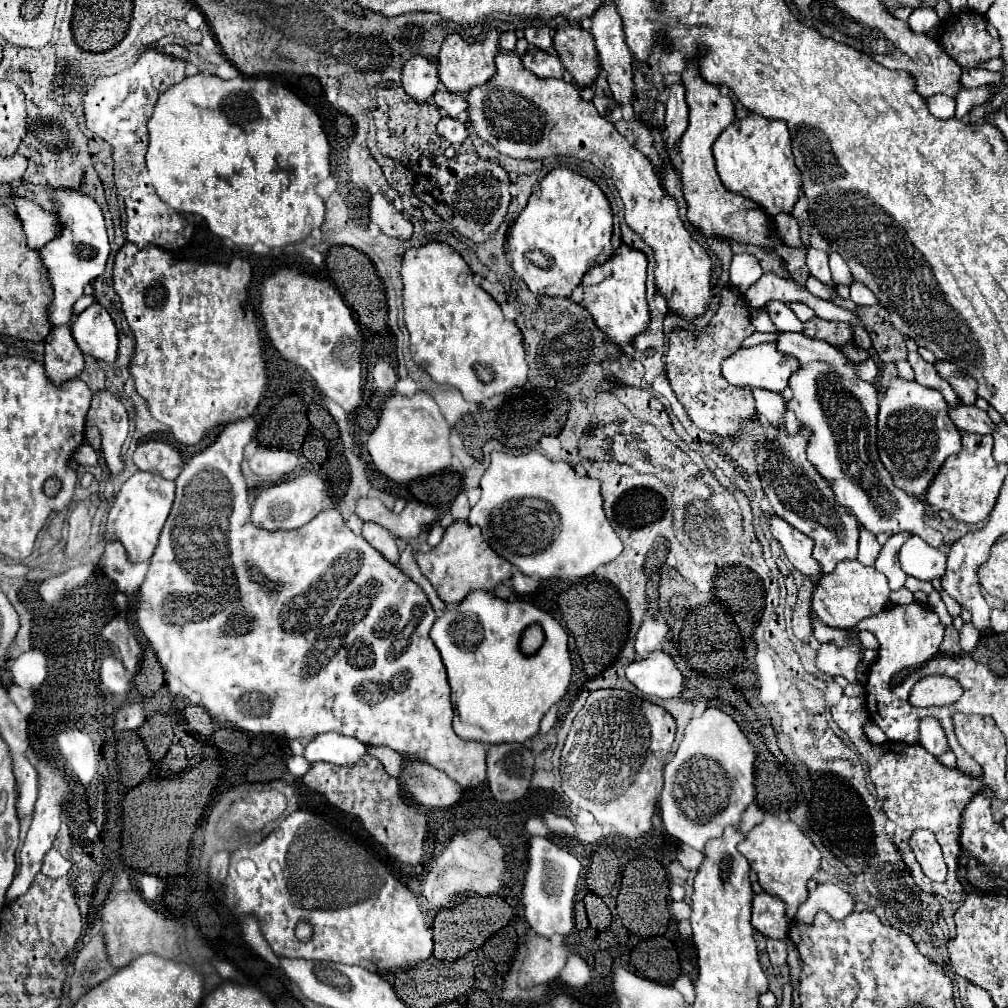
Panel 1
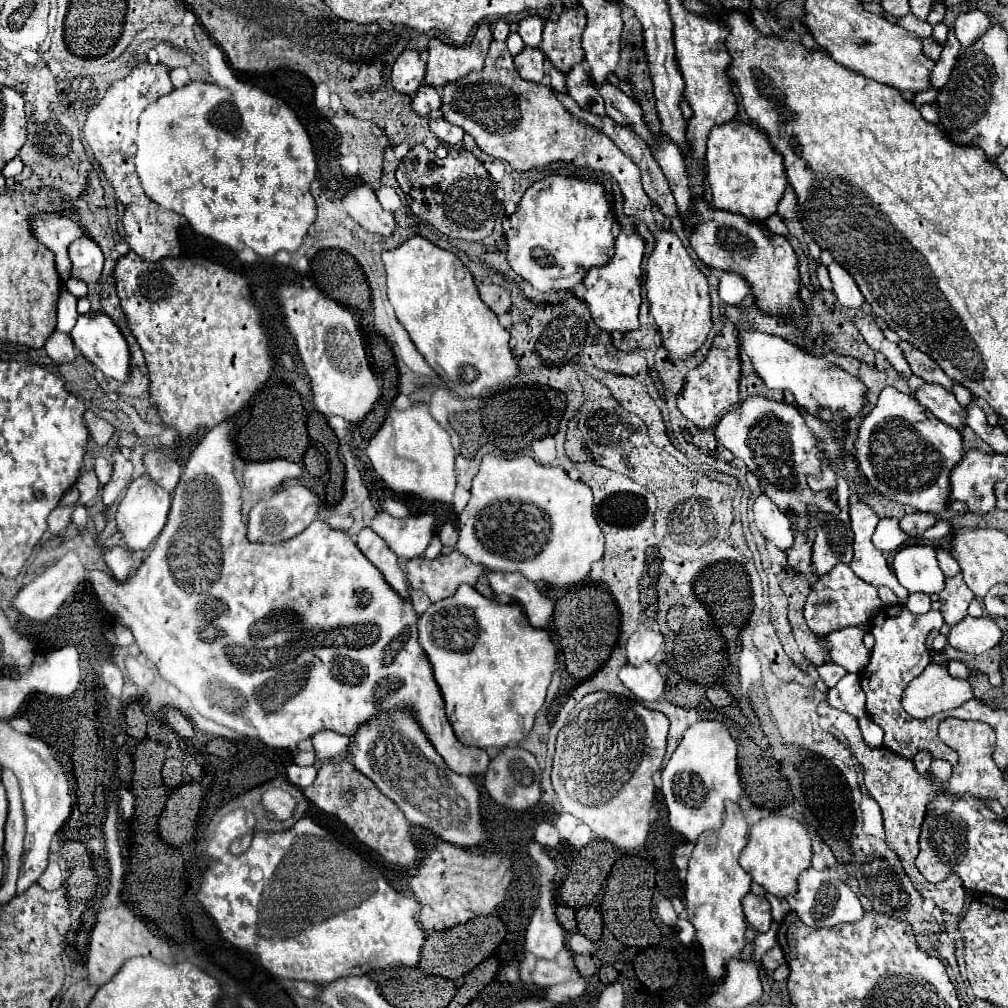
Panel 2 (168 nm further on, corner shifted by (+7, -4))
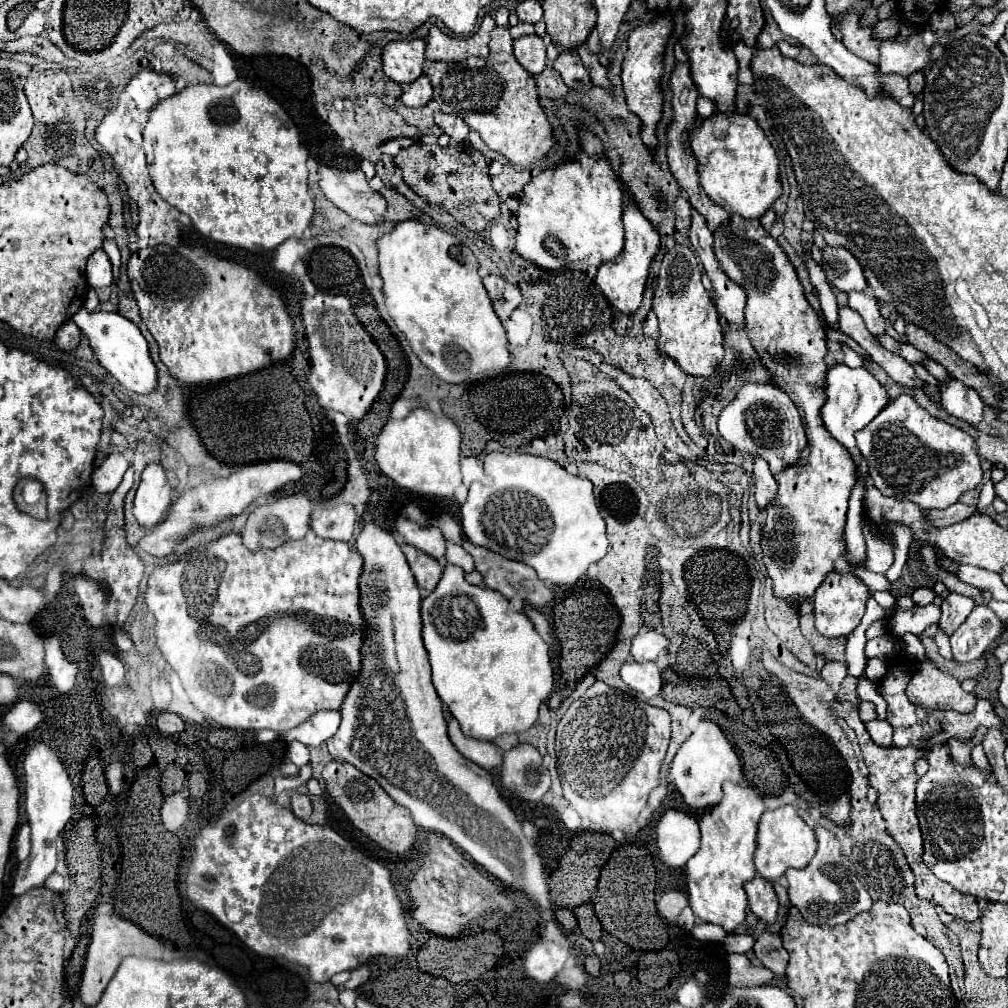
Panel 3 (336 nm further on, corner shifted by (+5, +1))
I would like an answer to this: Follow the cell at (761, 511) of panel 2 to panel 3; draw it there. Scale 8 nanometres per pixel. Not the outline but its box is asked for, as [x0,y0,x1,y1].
[754,459,776,511]

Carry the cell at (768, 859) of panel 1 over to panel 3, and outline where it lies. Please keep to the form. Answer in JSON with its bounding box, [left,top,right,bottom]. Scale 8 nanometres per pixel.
[754,805,816,881]

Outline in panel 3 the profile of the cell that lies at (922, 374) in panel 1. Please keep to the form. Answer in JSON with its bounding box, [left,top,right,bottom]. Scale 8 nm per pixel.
[848,293,886,339]

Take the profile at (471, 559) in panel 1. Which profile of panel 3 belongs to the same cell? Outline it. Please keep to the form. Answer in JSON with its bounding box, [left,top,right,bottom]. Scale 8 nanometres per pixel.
[402,545,442,591]

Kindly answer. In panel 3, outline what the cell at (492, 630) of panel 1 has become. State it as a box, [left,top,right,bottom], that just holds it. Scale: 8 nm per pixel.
[422,561,554,739]

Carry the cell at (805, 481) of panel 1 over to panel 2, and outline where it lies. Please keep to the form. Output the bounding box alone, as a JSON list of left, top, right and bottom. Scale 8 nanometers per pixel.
[714,394,852,576]

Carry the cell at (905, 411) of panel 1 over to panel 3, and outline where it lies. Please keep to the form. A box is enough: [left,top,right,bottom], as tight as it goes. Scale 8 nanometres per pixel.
[856,393,982,509]

